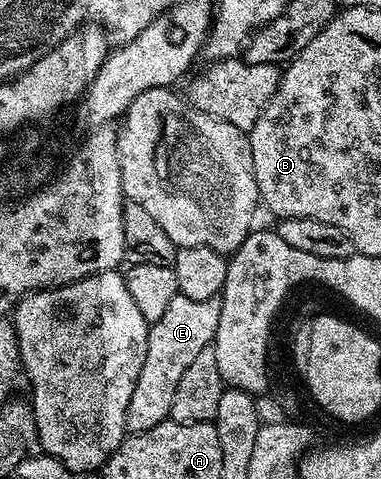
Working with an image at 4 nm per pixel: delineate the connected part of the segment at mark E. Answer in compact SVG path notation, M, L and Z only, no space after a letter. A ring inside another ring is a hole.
M176 293L162 317L149 325L146 364L142 364L142 372L138 372L138 384L134 384L130 405L126 407L124 429L128 434L141 434L169 421L168 413L170 404L174 404L178 380L182 380L182 372L186 372L187 366L198 357L198 352L216 341L219 315L219 298L190 300Z

